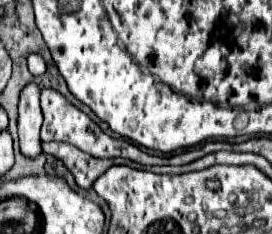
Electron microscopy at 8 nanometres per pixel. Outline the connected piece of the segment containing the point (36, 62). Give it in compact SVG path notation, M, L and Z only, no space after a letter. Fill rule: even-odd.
M29 55L27 65L29 65L29 71L31 71L33 75L43 75L43 73L47 71L47 65L45 65L43 57L39 57L39 55Z

